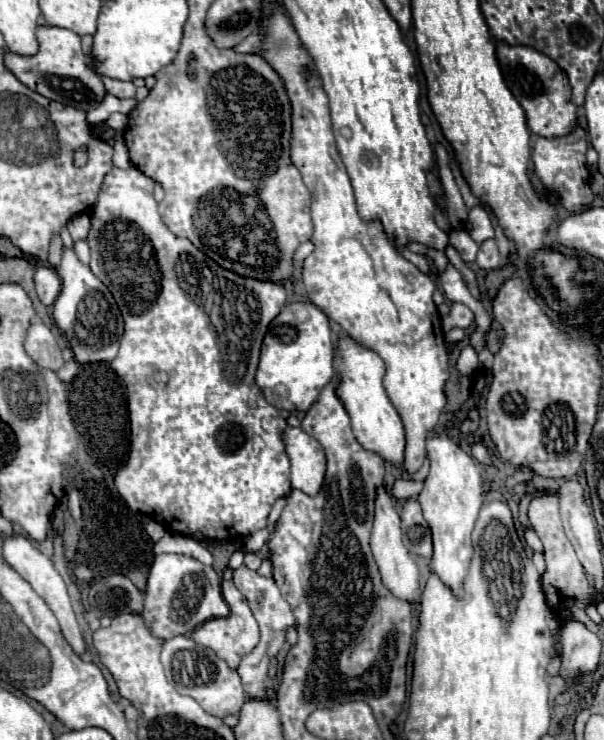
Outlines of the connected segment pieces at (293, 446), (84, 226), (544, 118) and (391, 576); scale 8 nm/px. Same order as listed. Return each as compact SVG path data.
M287 427L285 443L291 459L291 487L315 497L325 479L325 451L321 443L301 427Z
M79 213L77 217L73 217L71 221L69 221L69 233L71 233L71 237L73 239L85 239L87 237L87 229L91 227L91 223L89 223L89 213Z
M497 43L497 59L505 77L507 87L521 103L527 115L527 125L535 135L553 139L569 135L577 125L577 107L571 101L571 87L565 73L551 61L547 55L531 49L531 47L511 47L505 43Z
M379 485L375 489L375 493L377 493L377 497L375 497L375 523L373 523L373 533L371 533L373 557L375 557L377 565L379 565L385 587L395 597L415 603L421 597L419 569L417 569L413 557L409 557L409 551L403 547L403 541L401 541L403 533L401 533L401 527L399 527L399 513L397 513L397 507L395 507L395 499L383 485Z

